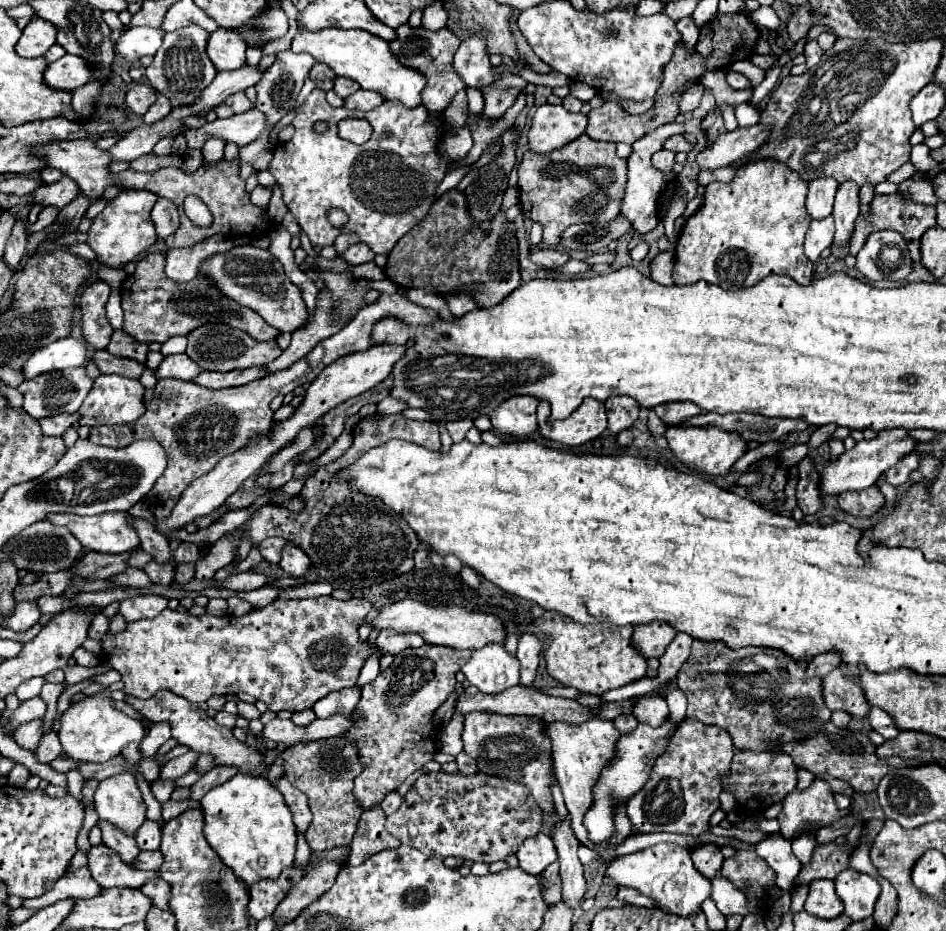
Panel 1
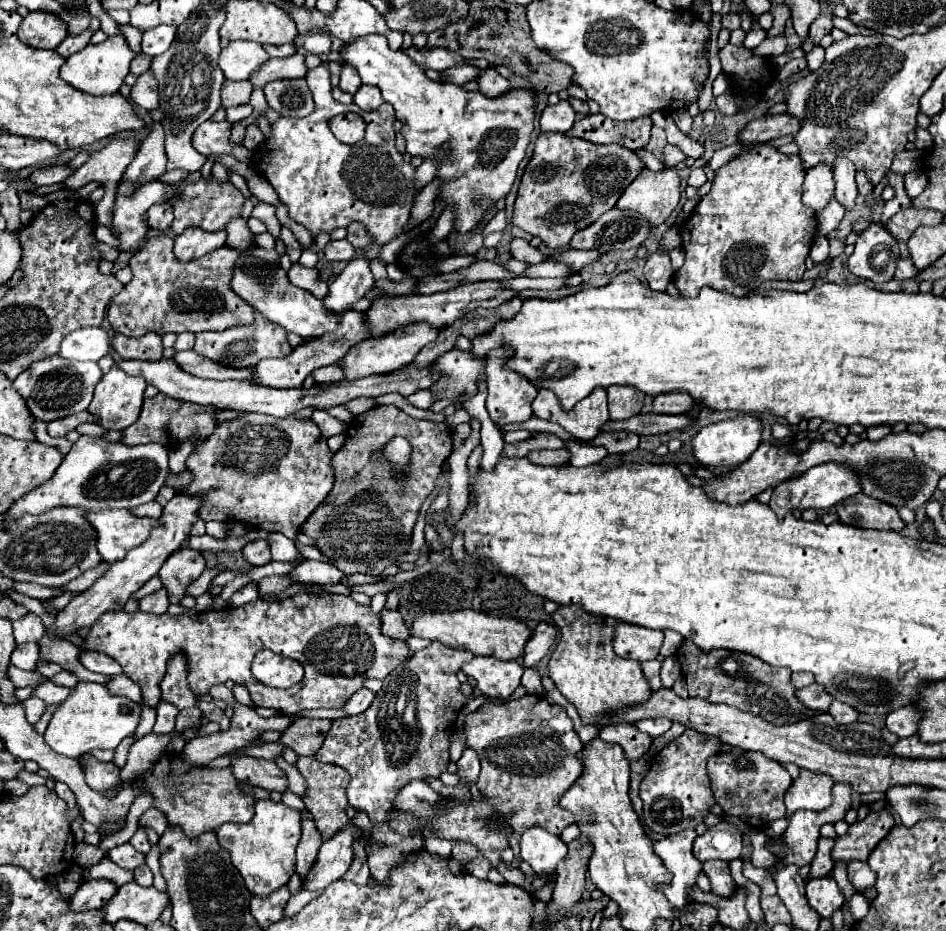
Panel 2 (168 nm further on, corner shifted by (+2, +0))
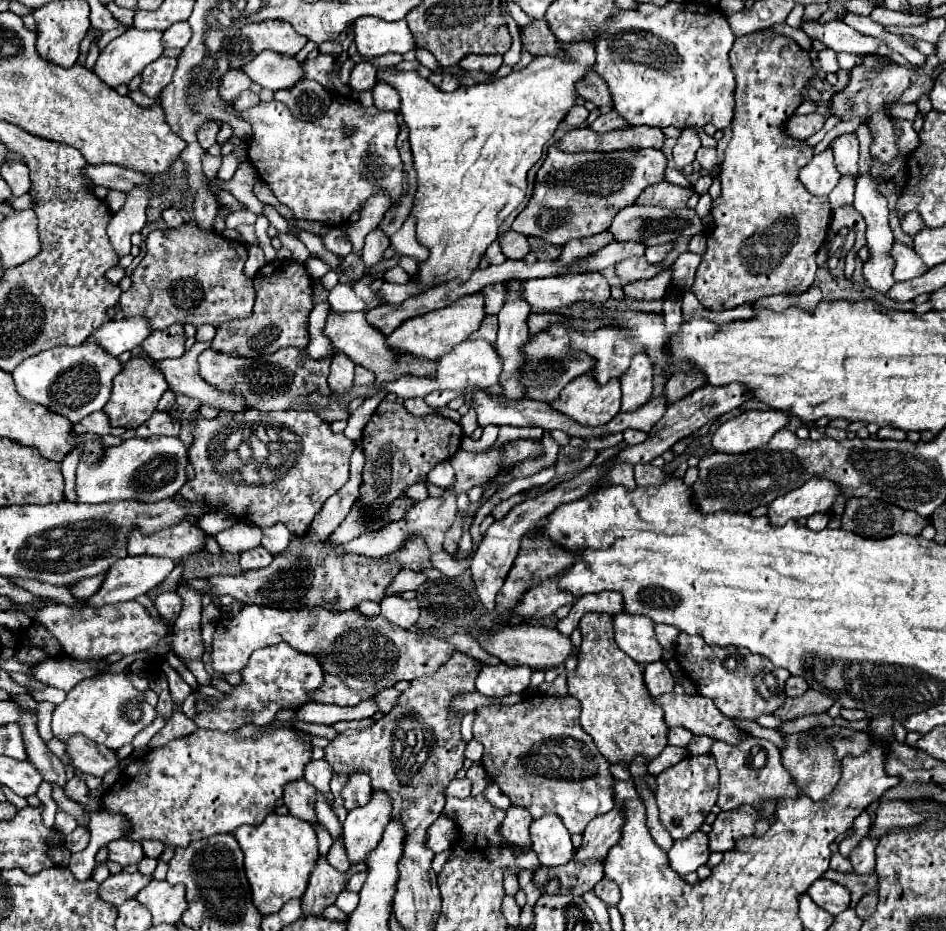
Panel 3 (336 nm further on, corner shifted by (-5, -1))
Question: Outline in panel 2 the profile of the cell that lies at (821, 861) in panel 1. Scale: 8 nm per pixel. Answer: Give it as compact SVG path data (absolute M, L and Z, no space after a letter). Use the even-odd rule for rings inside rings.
M889 810L869 812L865 820L855 822L849 826L845 836L839 836L835 840L833 848L833 860L839 862L851 862L851 860L867 860L871 850L877 846L877 842L895 826L895 820Z

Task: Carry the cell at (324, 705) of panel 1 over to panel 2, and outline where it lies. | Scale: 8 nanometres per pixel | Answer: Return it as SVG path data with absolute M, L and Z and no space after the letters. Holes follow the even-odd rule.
M363 688L363 690L355 692L355 694L349 698L349 702L347 702L347 706L345 706L343 710L345 710L349 716L353 716L353 714L361 714L361 712L365 712L365 710L371 706L373 698L375 698L375 694L373 694L371 690Z

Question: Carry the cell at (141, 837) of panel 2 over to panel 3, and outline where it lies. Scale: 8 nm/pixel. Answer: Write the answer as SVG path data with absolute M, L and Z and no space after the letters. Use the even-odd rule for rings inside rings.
M146 839L146 841L142 841L140 845L142 845L142 849L144 849L144 855L146 855L146 857L154 857L154 859L158 859L158 857L160 857L160 853L162 853L162 843L160 843L160 841Z

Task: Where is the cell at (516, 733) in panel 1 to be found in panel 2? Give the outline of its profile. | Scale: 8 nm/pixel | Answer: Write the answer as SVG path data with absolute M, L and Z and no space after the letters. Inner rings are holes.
M525 694L523 698L511 700L507 704L485 702L477 712L465 718L465 734L471 742L471 748L477 750L481 760L477 788L485 794L487 800L491 800L495 810L507 818L517 838L531 826L543 826L553 834L561 834L565 826L577 822L571 812L559 806L563 792L573 786L573 782L583 774L583 760L579 760L583 742L573 730L573 722L563 706L551 704L545 696L535 694Z

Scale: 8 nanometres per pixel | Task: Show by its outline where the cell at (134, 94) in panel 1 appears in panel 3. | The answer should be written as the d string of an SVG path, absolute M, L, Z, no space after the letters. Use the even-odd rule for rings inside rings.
M160 57L154 63L150 63L142 71L142 85L140 91L152 99L158 99L160 91L172 81L172 73L176 69L174 57Z

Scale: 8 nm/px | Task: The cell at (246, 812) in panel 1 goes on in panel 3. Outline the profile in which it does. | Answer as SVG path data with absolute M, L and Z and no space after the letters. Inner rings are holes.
M270 813L260 825L242 825L234 831L236 841L240 843L240 849L244 851L244 869L246 877L250 881L252 889L252 901L258 907L262 915L270 915L280 911L280 907L294 897L302 897L308 885L308 875L312 873L314 861L318 857L318 845L316 845L316 833L310 823L304 819L294 819L294 815L278 815Z

